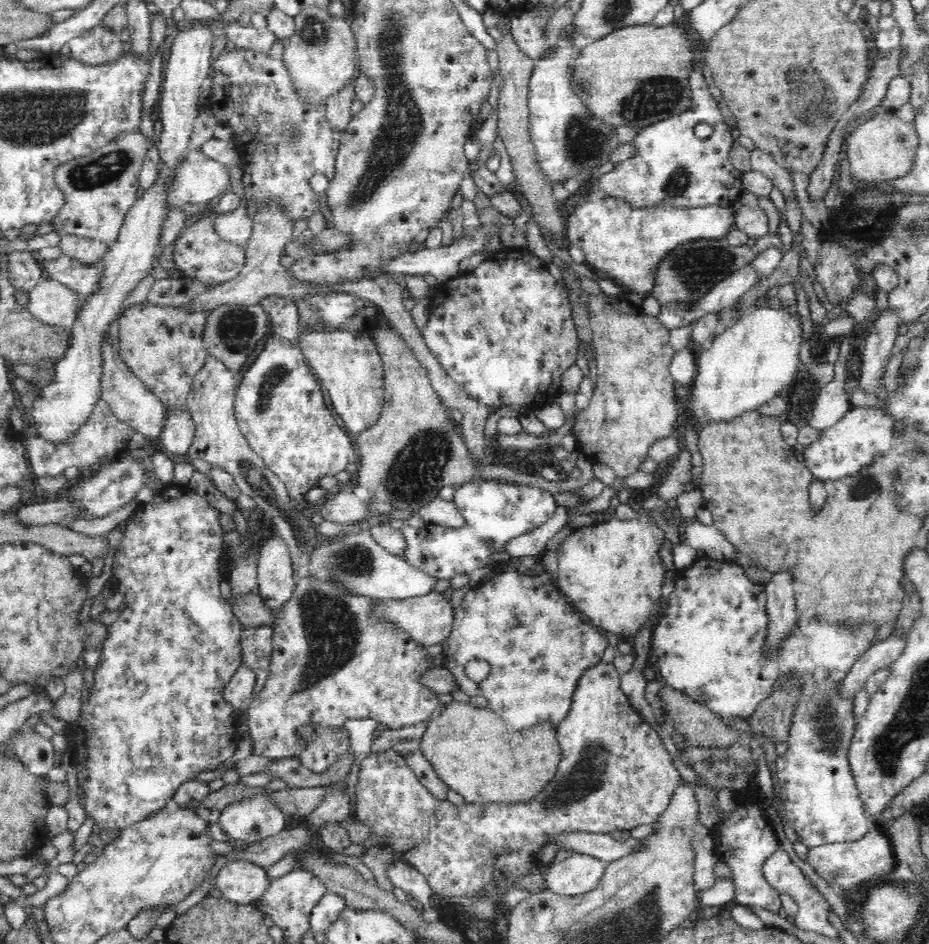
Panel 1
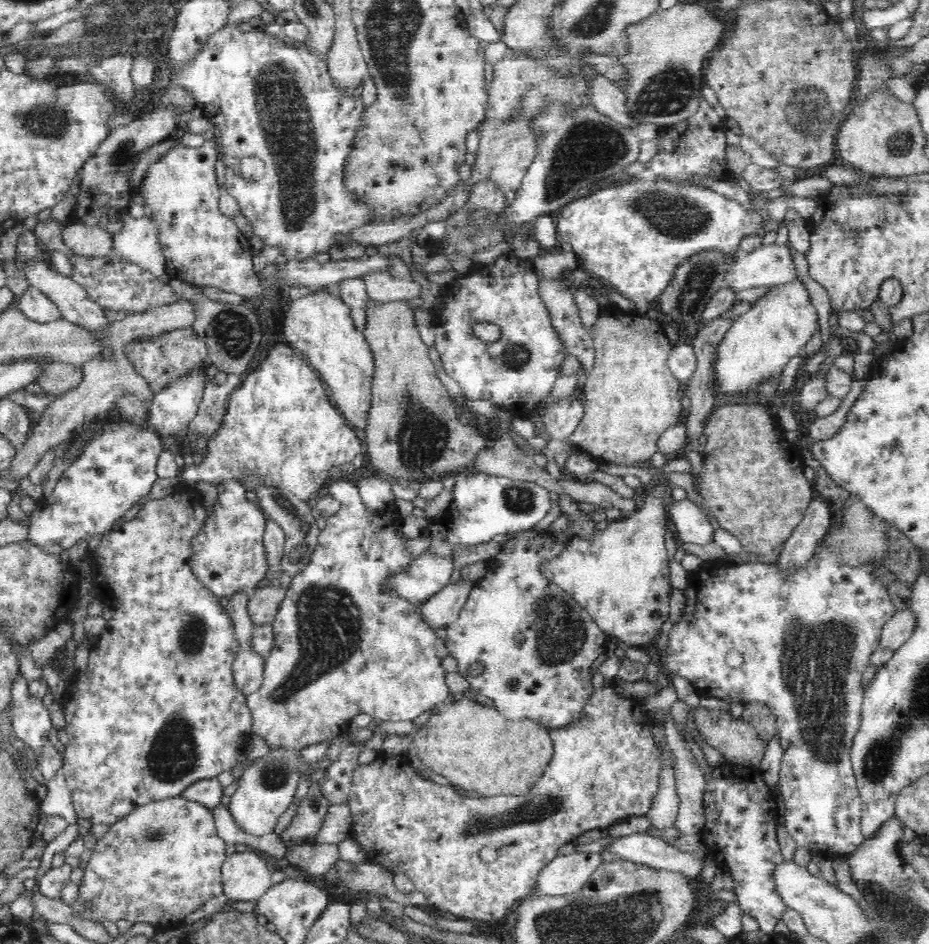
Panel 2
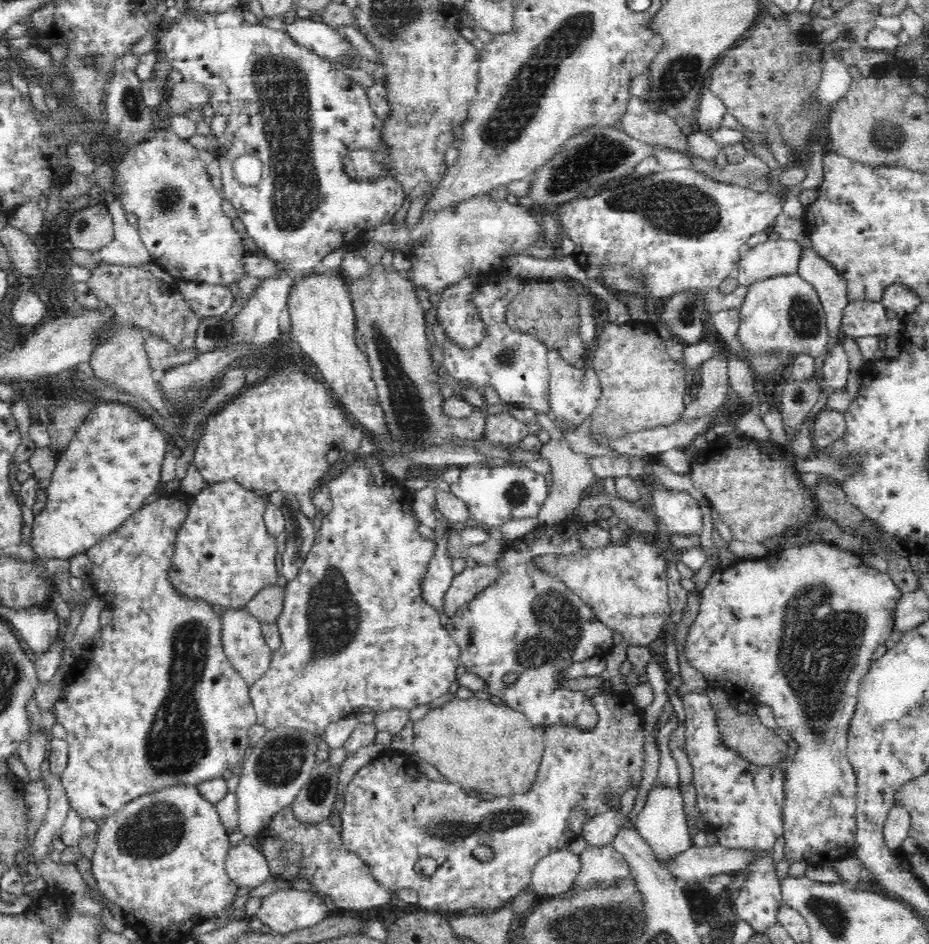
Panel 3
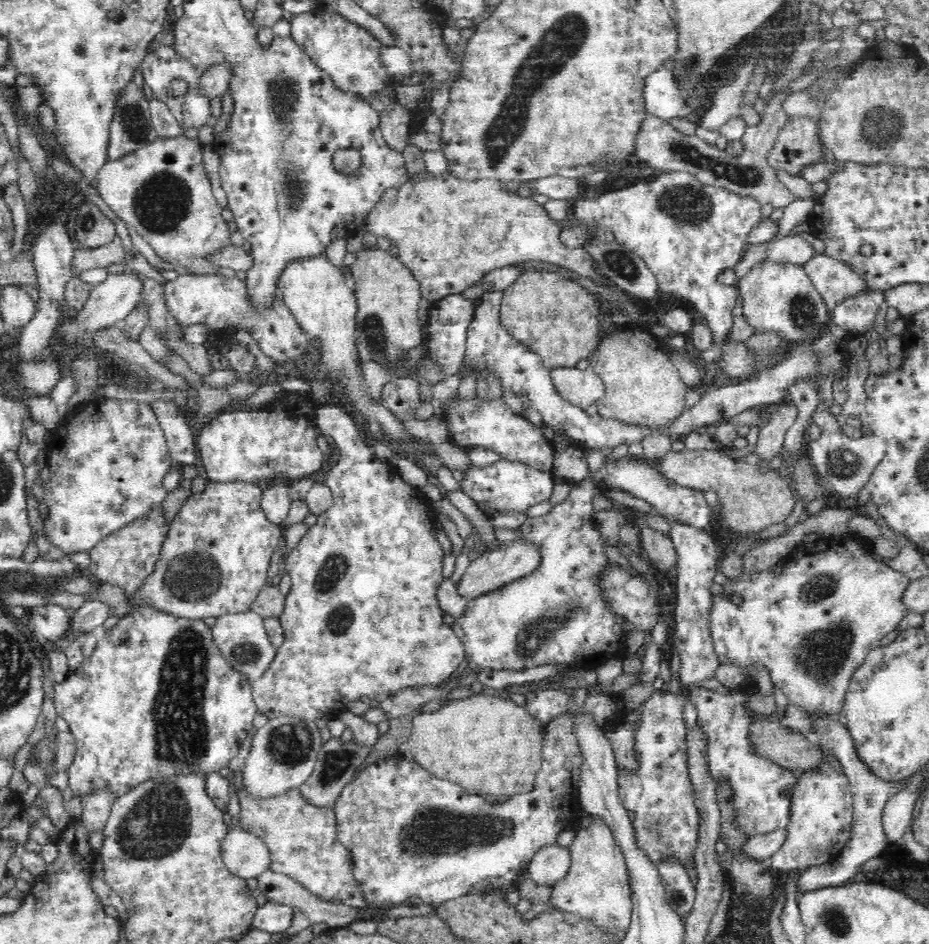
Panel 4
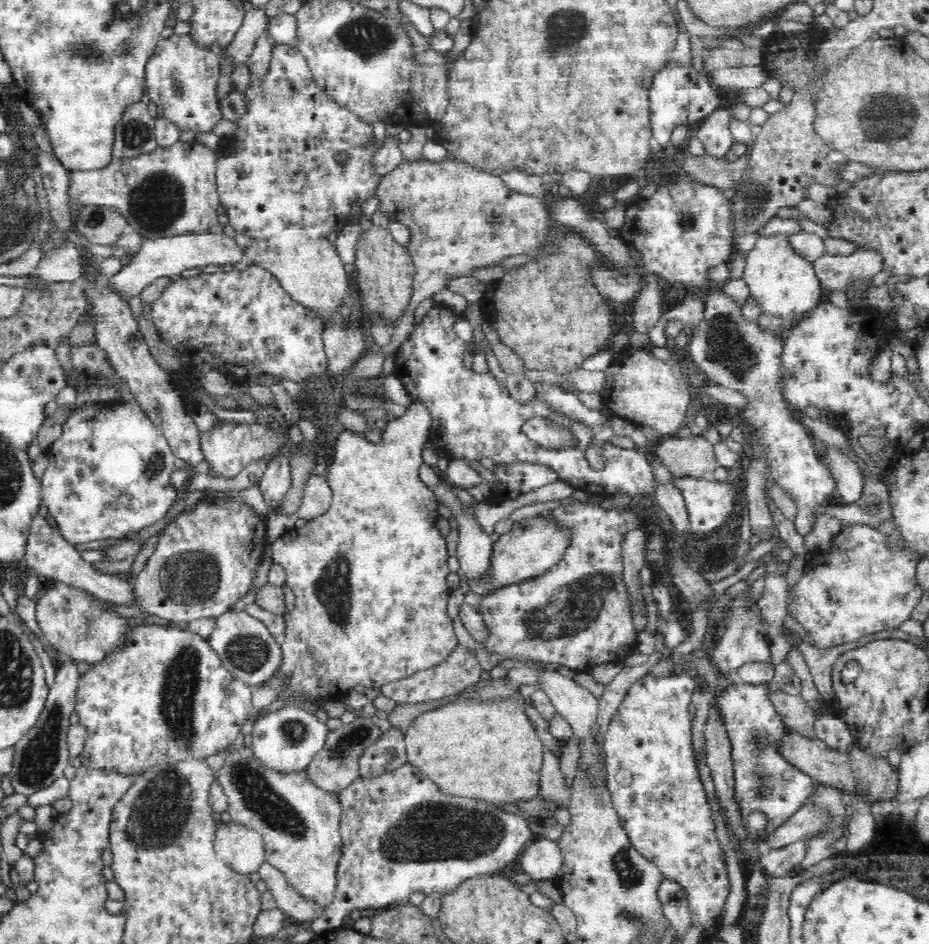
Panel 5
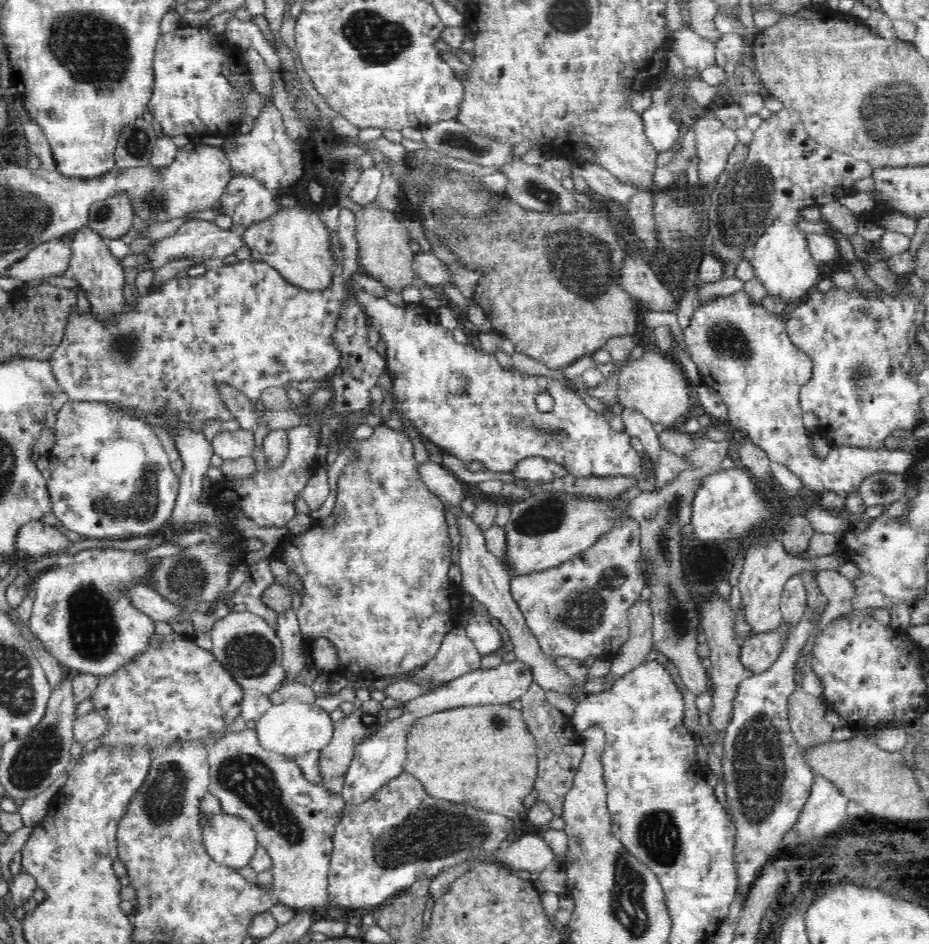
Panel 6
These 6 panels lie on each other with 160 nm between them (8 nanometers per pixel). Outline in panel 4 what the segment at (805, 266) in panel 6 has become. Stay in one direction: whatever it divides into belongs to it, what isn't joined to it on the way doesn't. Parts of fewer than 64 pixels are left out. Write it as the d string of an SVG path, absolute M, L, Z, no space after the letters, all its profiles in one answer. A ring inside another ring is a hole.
M764 260L750 267L737 284L742 296L743 314L756 331L778 331L792 343L811 341L832 320L824 297L803 265Z

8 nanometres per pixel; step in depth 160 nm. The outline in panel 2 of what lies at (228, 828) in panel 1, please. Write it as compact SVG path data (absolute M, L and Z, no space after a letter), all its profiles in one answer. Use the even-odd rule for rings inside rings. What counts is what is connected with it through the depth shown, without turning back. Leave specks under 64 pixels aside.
M282 746L272 747L265 755L250 761L240 780L235 782L229 809L244 831L262 836L273 832L280 816L290 808L298 792L298 780L309 764L300 749Z

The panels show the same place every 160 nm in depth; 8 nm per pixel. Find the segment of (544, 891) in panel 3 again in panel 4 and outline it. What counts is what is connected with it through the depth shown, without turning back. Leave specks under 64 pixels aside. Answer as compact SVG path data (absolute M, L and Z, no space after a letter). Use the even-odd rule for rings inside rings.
M558 842L541 846L540 850L533 854L527 873L538 884L554 886L569 869L569 850L562 847Z

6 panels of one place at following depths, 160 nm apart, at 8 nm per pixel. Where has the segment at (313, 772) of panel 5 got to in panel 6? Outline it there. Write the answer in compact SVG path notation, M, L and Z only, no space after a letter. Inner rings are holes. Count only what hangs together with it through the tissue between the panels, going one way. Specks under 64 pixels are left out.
M368 700L362 703L360 708L354 708L350 715L346 715L342 720L334 722L334 732L332 741L320 750L319 768L322 779L344 776L350 766L355 746L360 744L364 738L374 736L374 733L381 727L388 724L388 710L380 704L378 700Z

